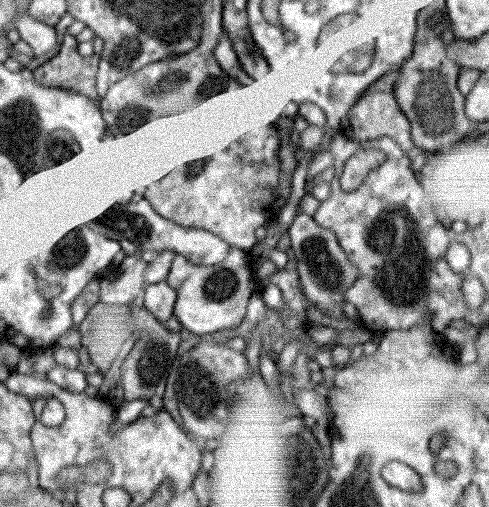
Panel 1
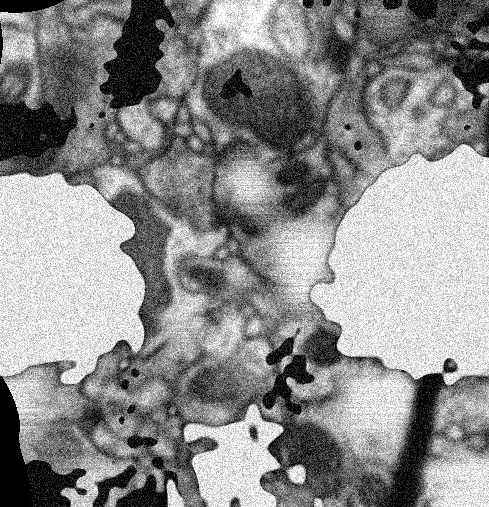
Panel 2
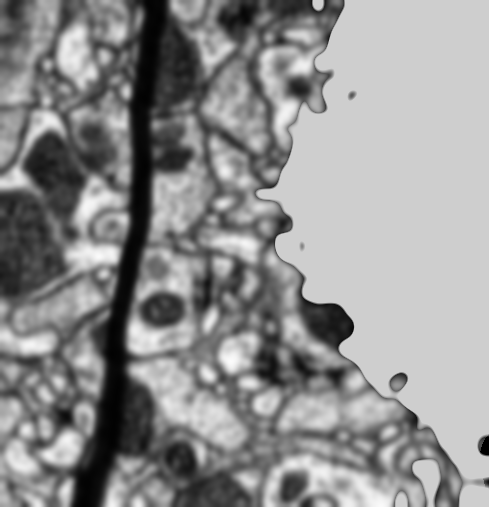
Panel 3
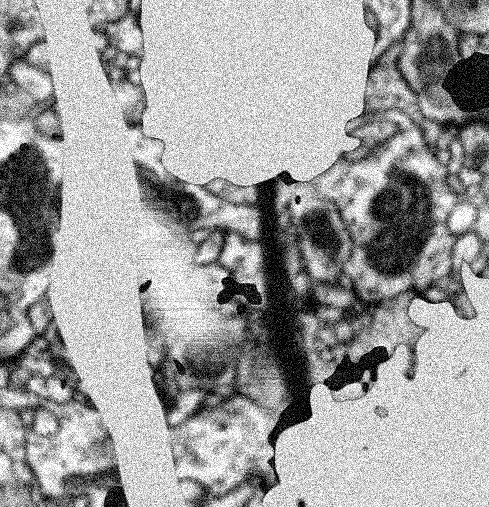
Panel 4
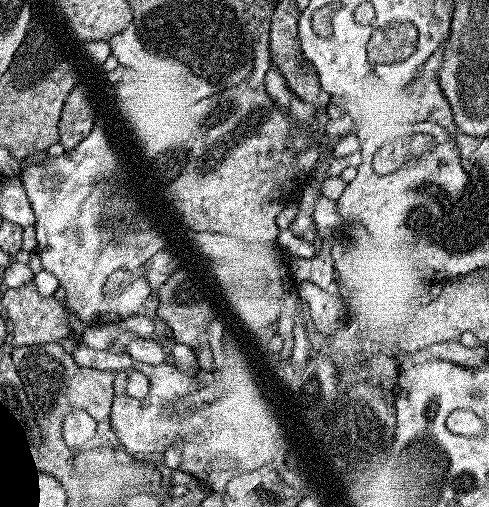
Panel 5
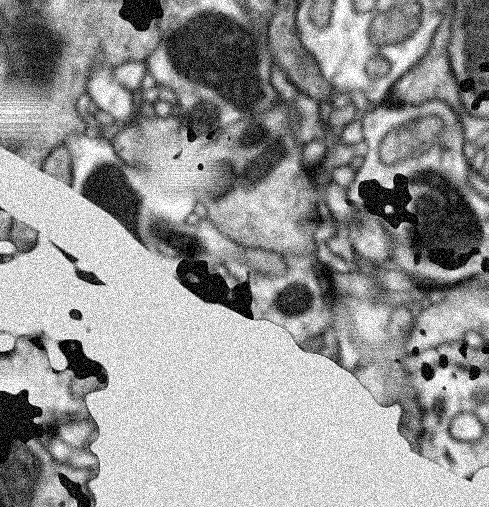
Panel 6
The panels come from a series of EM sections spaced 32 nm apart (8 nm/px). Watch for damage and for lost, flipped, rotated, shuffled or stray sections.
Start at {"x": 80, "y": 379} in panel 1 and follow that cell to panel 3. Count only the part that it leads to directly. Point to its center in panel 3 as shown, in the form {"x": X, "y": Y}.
{"x": 44, "y": 395}

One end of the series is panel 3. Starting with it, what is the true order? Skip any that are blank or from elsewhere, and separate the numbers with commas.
3, 2, 6, 5, 4, 1

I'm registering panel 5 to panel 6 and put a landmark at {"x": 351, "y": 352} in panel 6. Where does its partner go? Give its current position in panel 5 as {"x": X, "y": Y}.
{"x": 304, "y": 343}

